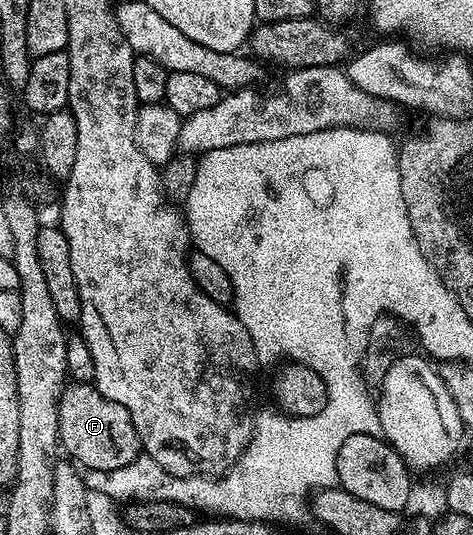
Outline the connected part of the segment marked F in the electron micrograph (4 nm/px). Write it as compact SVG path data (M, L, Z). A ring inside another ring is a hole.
M70 382L61 393L57 404L58 442L74 458L76 464L81 463L90 472L114 471L123 465L130 464L140 455L142 446L130 414L123 405L117 405L107 397L103 397L94 384L88 382Z

